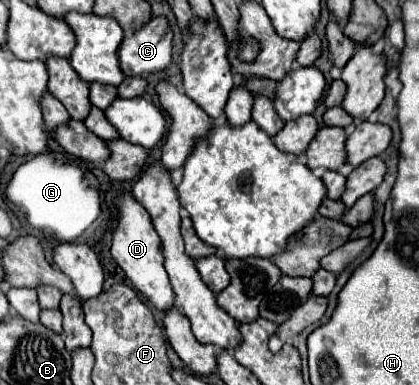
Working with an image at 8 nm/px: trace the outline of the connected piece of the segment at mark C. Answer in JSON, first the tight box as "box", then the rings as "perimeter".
{"box":[118,18,172,76],"perimeter":[[[152,18],[142,30],[126,34],[118,48],[124,76],[148,76],[172,62],[172,30],[166,18]]]}

